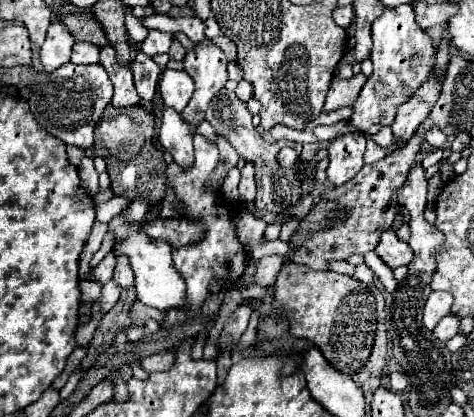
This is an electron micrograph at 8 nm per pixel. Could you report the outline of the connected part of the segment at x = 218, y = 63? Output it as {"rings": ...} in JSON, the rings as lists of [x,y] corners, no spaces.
{"rings":[[[204,39],[202,43],[194,43],[194,49],[186,51],[184,57],[184,69],[192,75],[196,83],[196,91],[182,111],[184,121],[196,127],[204,119],[204,111],[210,103],[210,99],[226,85],[228,71],[226,71],[226,55],[218,45],[214,45],[210,39]]]}

